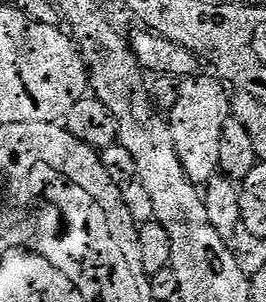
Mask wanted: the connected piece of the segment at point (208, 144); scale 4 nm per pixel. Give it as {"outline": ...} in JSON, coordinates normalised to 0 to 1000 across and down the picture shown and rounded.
{"outline":[[[748,248],[695,252],[669,268],[673,308],[658,318],[635,407],[650,444],[650,483],[665,497],[665,523],[680,523],[695,576],[722,609],[763,616],[789,583],[823,570],[831,430],[846,430],[846,404],[868,384],[868,318],[857,281],[835,262],[805,248]]]}

